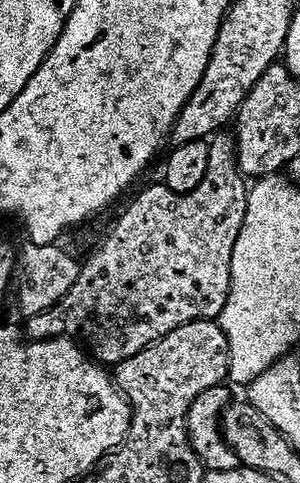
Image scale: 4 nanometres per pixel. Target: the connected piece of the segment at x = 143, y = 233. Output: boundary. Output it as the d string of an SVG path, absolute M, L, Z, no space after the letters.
M217 132L211 135L210 141L208 142L206 176L202 180L202 184L198 184L198 188L190 188L190 192L186 192L185 194L174 192L162 184L148 186L145 190L138 191L137 194L129 200L128 207L117 216L116 223L105 232L104 239L89 252L88 259L83 259L83 261L80 262L78 280L72 285L70 292L66 292L66 296L62 296L62 300L58 300L50 308L46 308L46 312L27 315L27 317L23 319L23 333L32 340L38 338L63 337L73 339L79 343L95 361L101 364L115 364L122 360L126 360L130 356L134 356L134 352L146 348L151 342L157 342L159 338L166 336L170 332L174 332L174 328L178 328L182 324L193 322L199 318L206 318L209 320L219 319L222 308L228 299L232 249L234 248L234 240L238 236L238 228L242 228L242 216L246 212L247 199L248 192L246 189L245 175L241 174L236 168L233 135L228 132Z

